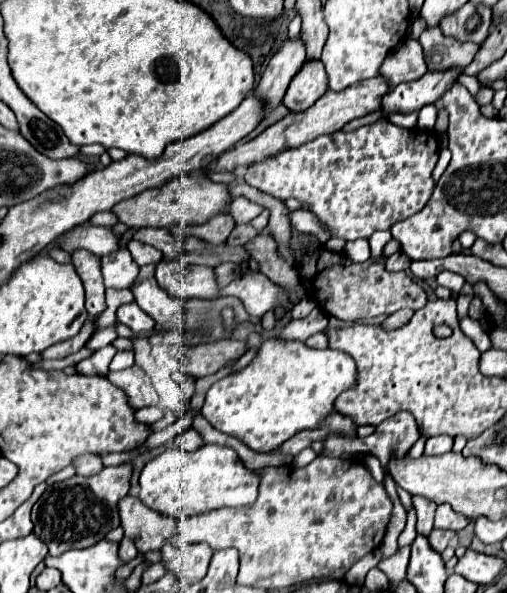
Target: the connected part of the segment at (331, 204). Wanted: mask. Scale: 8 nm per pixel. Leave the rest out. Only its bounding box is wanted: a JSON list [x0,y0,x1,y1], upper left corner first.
[245,119,439,241]

